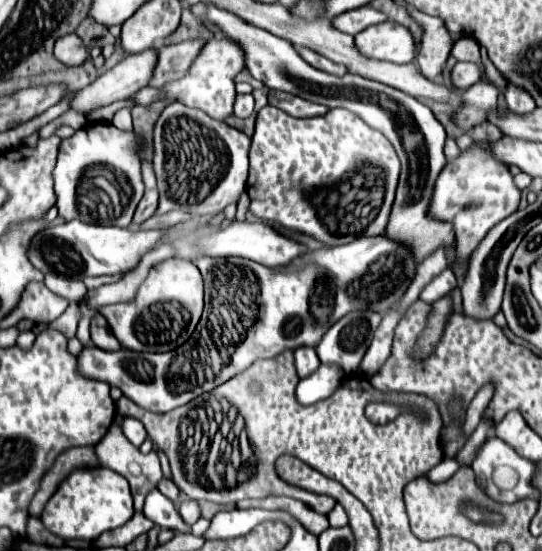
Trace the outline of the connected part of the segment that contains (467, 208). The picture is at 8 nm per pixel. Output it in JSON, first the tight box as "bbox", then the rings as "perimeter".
{"bbox":[427,143,521,283],"perimeter":[[[475,143],[467,151],[461,151],[459,157],[451,159],[443,167],[443,171],[439,173],[439,177],[435,181],[429,211],[427,211],[429,219],[451,223],[455,229],[459,253],[453,263],[453,271],[455,271],[455,277],[459,279],[459,283],[463,283],[465,273],[467,273],[463,263],[469,259],[471,251],[479,245],[483,235],[487,235],[487,231],[493,225],[497,225],[499,221],[503,221],[505,217],[515,213],[519,207],[521,191],[515,187],[513,175],[509,173],[505,163],[491,159],[485,151],[485,147],[487,147],[487,143]]]}

